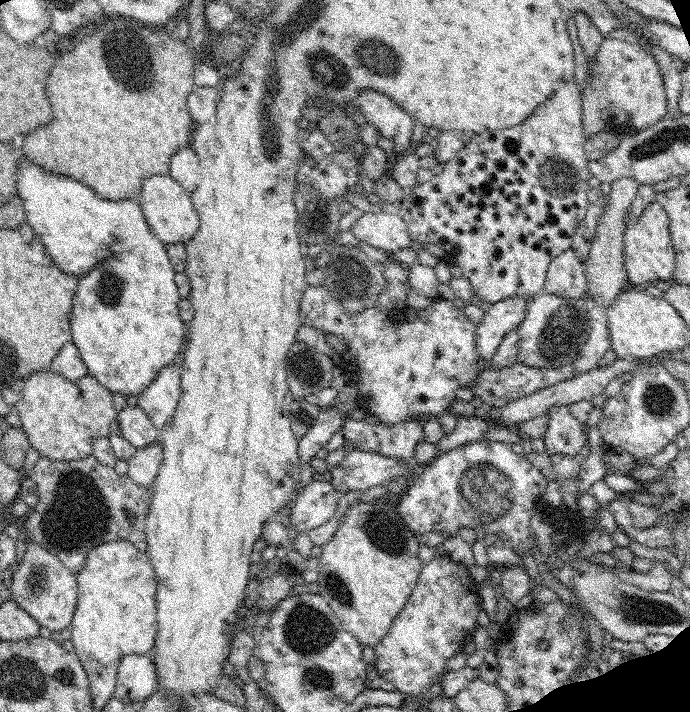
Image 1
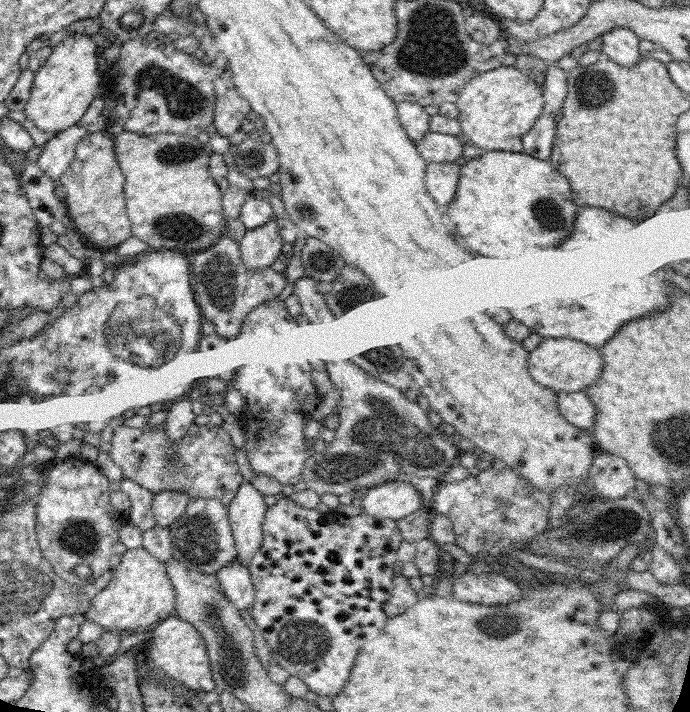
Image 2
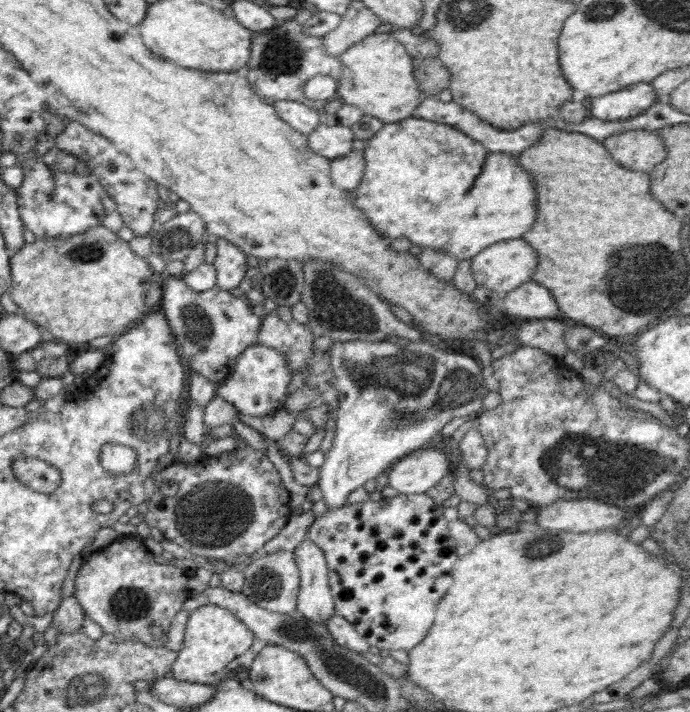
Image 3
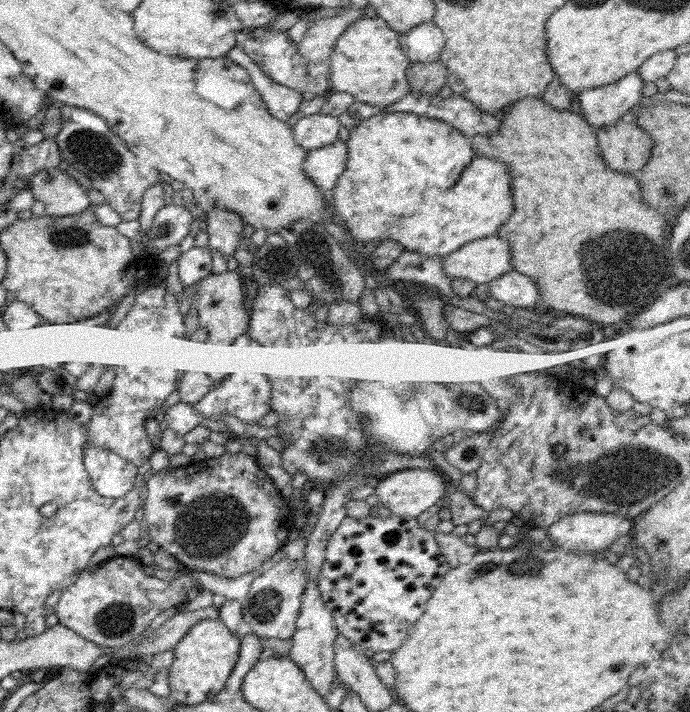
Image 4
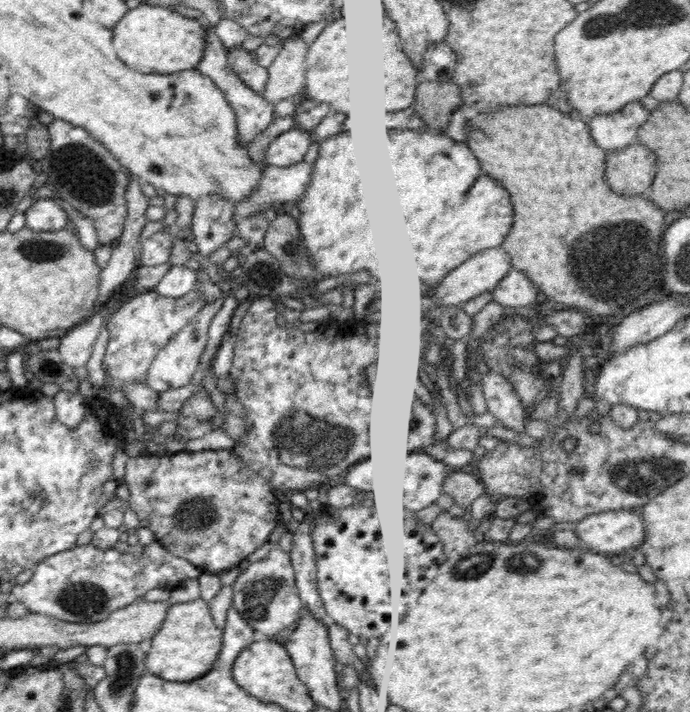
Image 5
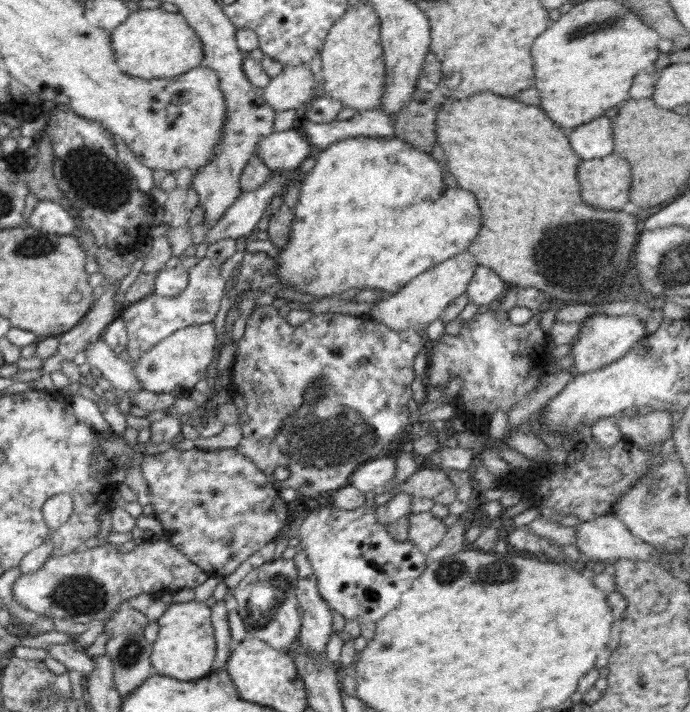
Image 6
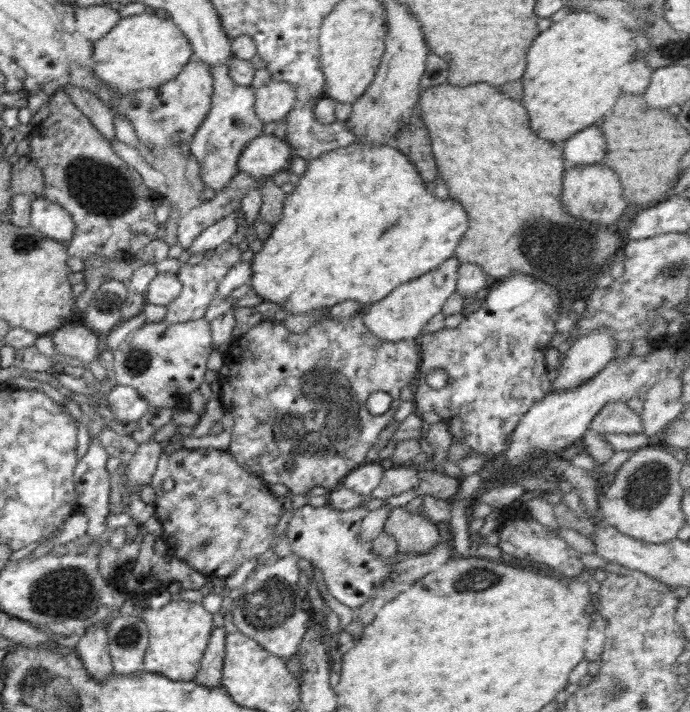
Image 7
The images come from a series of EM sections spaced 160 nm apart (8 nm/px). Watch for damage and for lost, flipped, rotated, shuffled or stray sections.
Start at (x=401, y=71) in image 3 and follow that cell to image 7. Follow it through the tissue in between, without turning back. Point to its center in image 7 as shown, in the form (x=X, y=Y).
(x=353, y=36)

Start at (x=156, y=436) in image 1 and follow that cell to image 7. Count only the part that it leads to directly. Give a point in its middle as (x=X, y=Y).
(x=267, y=156)

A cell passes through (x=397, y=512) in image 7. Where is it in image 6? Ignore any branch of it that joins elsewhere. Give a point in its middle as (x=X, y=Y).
(x=425, y=531)

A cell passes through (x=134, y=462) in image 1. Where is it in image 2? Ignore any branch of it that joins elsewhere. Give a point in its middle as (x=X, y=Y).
(x=414, y=120)

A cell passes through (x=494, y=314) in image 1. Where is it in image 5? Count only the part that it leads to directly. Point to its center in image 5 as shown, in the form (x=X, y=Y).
(x=309, y=645)

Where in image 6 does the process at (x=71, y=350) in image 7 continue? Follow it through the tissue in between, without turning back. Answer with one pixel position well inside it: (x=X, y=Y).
(x=106, y=363)

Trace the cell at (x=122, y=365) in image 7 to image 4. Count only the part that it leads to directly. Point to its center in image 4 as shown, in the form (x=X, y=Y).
(x=195, y=384)

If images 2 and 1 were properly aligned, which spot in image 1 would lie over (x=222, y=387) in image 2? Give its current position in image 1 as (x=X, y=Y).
(x=453, y=423)

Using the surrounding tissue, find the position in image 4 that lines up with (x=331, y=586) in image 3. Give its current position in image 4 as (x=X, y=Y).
(x=331, y=597)

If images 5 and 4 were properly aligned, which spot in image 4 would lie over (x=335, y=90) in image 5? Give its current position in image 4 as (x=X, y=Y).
(x=353, y=78)

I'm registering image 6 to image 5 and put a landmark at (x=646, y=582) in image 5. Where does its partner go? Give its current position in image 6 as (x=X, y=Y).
(x=625, y=583)

